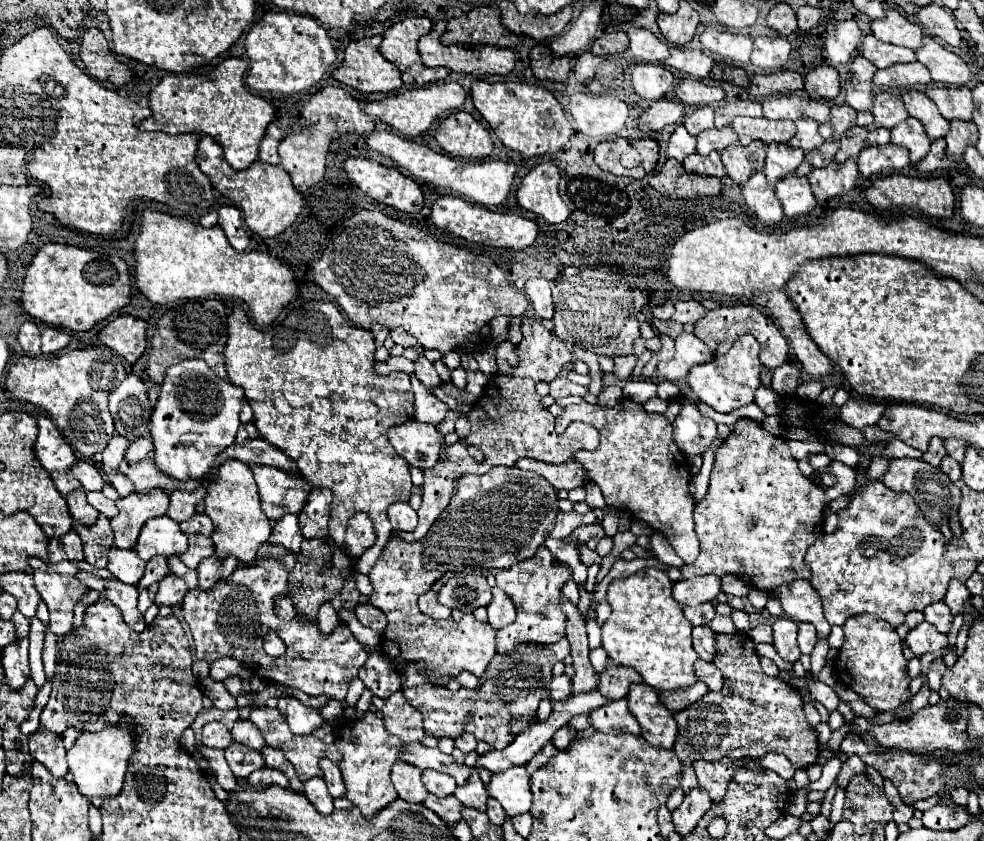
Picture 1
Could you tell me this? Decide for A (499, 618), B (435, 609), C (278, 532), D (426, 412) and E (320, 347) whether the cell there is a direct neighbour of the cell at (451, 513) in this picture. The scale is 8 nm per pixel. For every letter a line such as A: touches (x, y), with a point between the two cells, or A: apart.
A: touches (492, 625)
B: touches (425, 613)
C: apart
D: apart
E: touches (380, 554)

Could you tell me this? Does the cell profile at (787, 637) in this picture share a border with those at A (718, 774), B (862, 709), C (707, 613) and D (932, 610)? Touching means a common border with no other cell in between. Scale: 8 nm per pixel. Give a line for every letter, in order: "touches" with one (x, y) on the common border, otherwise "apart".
A: apart
B: apart
C: apart
D: apart

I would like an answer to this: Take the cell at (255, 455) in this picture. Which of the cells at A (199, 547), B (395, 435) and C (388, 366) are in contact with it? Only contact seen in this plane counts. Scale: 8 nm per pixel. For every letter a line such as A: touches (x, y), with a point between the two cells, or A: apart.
A: apart
B: apart
C: apart

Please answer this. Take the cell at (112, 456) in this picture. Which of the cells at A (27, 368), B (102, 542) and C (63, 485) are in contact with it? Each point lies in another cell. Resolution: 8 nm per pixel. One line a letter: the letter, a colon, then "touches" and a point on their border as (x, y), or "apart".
A: touches (108, 442)
B: apart
C: apart

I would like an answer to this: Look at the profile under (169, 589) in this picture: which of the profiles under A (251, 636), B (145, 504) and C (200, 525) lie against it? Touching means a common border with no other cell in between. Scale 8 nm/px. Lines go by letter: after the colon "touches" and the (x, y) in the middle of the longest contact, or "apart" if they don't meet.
A: touches (184, 596)
B: apart
C: apart

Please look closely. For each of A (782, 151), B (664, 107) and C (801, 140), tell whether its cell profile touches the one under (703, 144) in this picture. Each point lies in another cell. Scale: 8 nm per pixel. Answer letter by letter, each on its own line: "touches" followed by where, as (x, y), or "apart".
A: apart
B: apart
C: apart

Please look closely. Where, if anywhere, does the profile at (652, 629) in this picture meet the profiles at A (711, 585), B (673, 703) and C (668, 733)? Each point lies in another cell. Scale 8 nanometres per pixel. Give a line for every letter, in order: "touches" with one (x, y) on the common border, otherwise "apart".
A: touches (673, 597)
B: touches (677, 689)
C: touches (650, 686)

